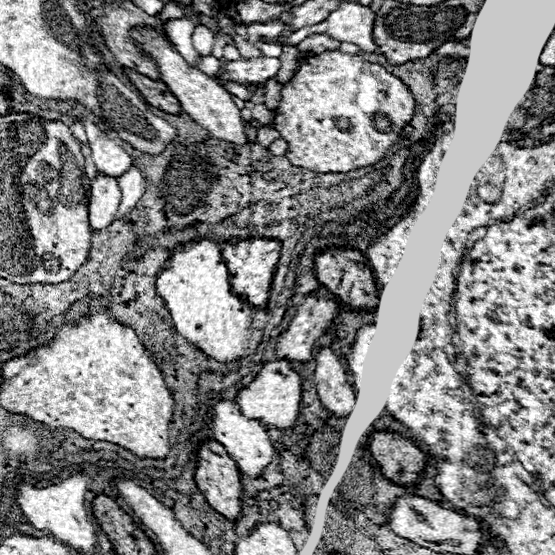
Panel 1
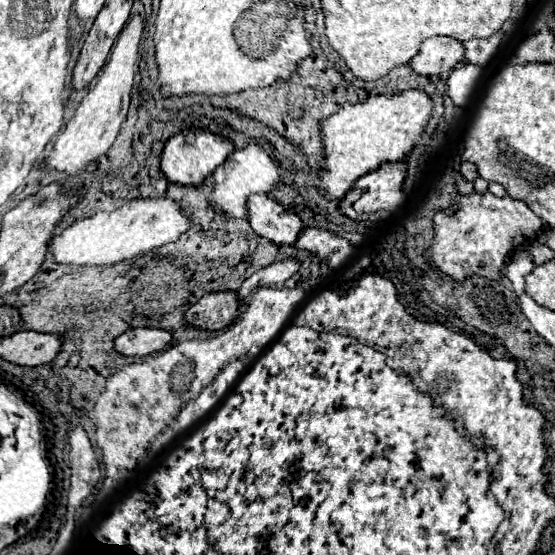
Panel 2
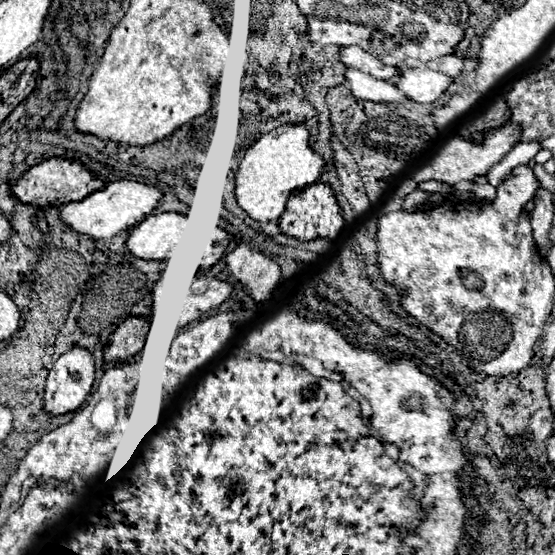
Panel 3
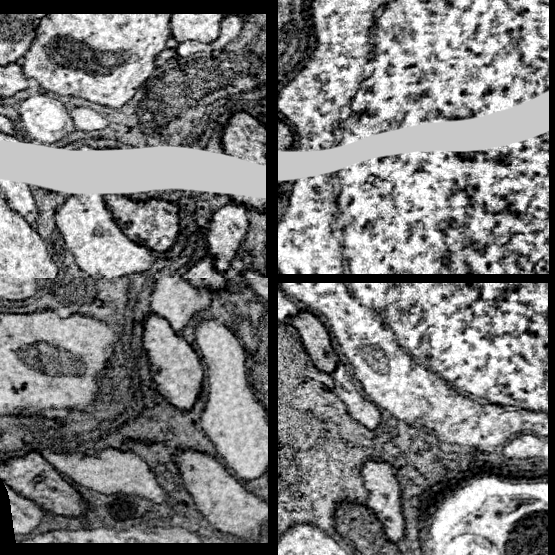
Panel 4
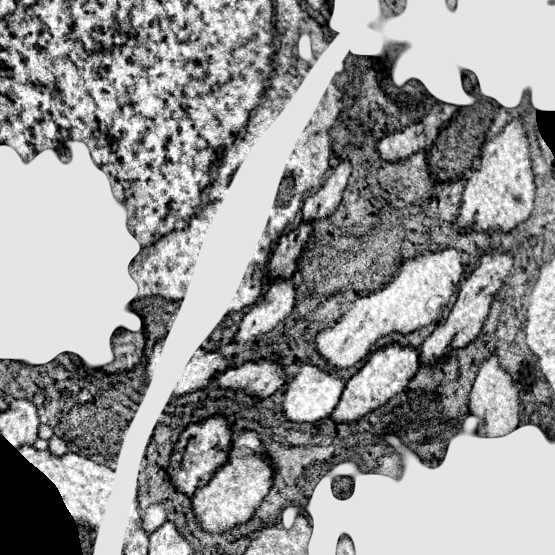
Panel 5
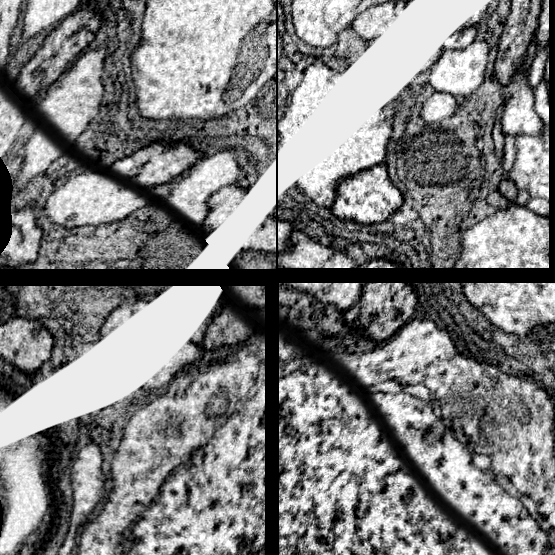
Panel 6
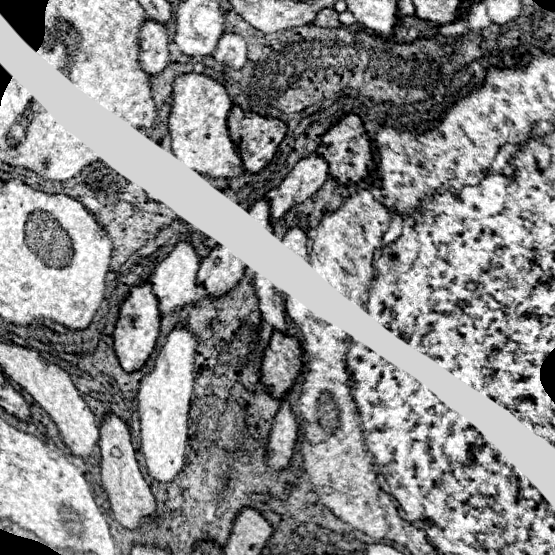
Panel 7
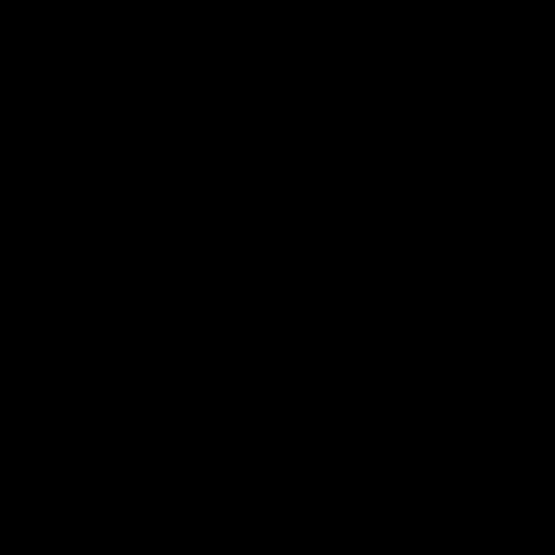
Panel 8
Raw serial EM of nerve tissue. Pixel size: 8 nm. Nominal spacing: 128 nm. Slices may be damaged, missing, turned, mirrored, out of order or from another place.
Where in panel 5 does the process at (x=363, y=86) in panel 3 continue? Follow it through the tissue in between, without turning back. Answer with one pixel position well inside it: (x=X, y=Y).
(x=153, y=516)

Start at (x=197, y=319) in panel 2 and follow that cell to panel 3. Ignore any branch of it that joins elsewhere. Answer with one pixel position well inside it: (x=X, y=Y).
(x=130, y=337)

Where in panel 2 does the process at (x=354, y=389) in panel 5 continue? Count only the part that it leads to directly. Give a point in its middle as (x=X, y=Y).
(x=187, y=157)

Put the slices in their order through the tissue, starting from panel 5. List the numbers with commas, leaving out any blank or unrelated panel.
5, 4, 7, 2, 6, 1, 3

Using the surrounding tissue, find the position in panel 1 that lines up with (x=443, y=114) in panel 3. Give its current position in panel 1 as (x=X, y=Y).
(x=135, y=159)

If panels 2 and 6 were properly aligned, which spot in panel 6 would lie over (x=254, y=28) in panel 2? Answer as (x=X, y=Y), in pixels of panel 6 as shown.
(x=253, y=38)

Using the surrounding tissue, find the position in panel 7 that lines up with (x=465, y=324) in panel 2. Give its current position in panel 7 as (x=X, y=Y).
(x=450, y=107)

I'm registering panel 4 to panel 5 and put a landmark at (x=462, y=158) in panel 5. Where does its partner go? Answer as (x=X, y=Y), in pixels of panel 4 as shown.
(x=335, y=516)

